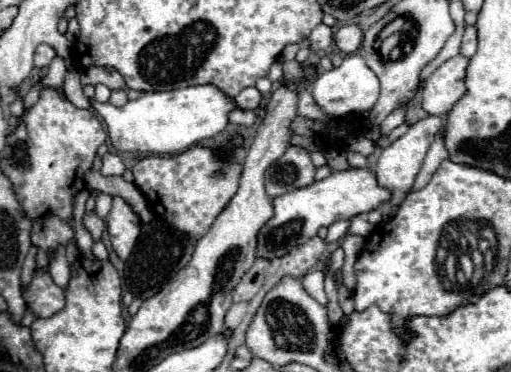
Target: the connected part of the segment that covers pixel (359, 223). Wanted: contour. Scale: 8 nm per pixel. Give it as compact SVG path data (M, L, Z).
M359 216L351 220L351 226L347 230L347 234L359 234L359 236L369 236L371 232L373 232L373 226L367 220L359 218Z

